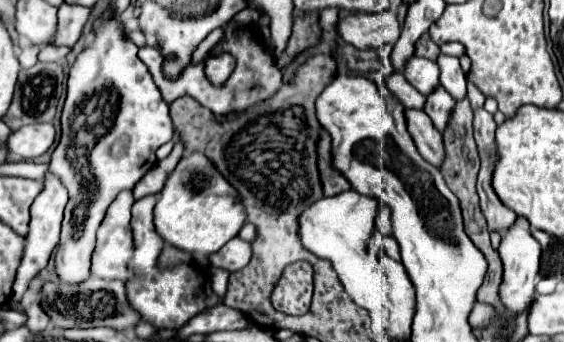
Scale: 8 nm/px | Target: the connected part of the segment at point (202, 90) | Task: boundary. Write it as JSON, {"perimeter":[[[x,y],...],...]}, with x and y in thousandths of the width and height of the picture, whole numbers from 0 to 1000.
{"perimeter":[[[406,61],[399,73],[399,102],[395,114],[378,137],[378,149],[367,161],[392,161],[392,155],[406,155],[417,167],[420,190],[417,190],[417,208],[410,213],[410,225],[402,231],[399,254],[378,254],[371,249],[371,237],[363,231],[363,213],[360,213],[360,196],[363,196],[363,173],[349,190],[335,190],[317,231],[310,237],[296,237],[289,219],[285,219],[285,155],[278,149],[275,132],[257,132],[257,137],[246,137],[246,173],[261,190],[264,213],[271,219],[271,237],[275,249],[282,254],[285,266],[285,284],[293,301],[307,301],[307,289],[317,289],[317,284],[342,284],[356,313],[378,325],[378,336],[385,342],[399,342],[406,330],[427,330],[441,313],[449,313],[452,301],[459,295],[470,295],[477,284],[484,284],[491,272],[491,260],[498,254],[498,213],[488,190],[488,167],[480,161],[480,149],[473,137],[463,132],[463,120],[456,114],[456,96],[438,79],[438,73],[420,73],[417,61]]]}

